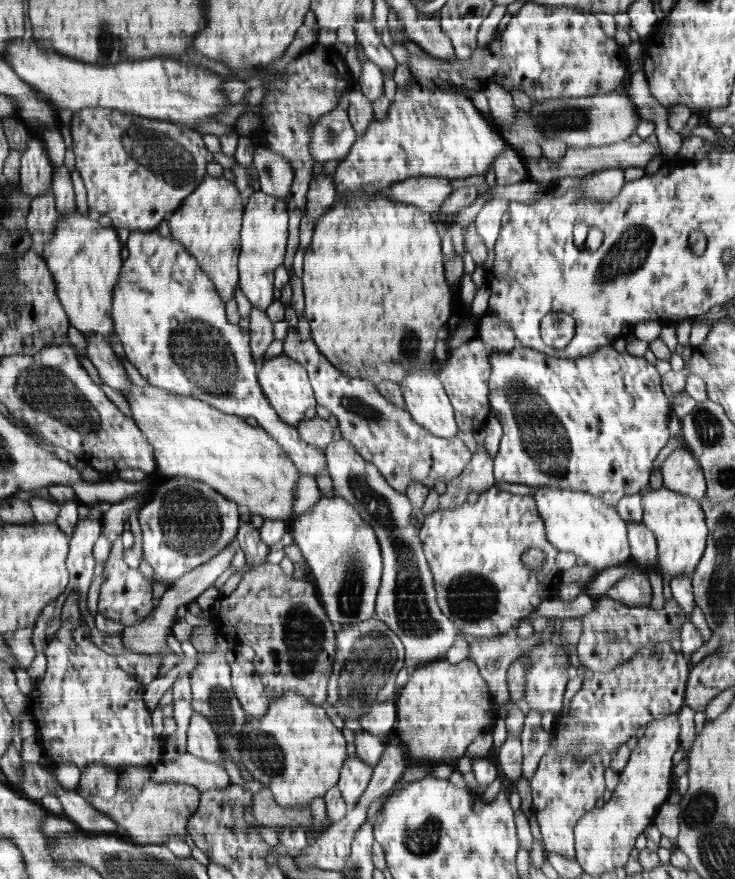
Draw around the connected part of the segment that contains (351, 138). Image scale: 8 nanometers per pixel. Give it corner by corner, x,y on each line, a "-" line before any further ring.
339,108
318,117
311,128
311,152
318,163
344,161
358,138
347,111

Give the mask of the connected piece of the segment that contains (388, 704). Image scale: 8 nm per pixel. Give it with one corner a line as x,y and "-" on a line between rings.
395,699
374,702
373,708
367,714
361,714
363,718
359,721
364,731
385,739
393,734
397,724
397,709

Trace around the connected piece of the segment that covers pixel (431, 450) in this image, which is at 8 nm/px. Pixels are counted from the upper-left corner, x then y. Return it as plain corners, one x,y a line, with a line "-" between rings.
289,326
281,354
307,367
315,387
316,404
327,408
339,421
341,436
348,439
364,460
376,465
378,471
396,492
406,494
412,481
434,488
436,482
454,481
474,456
460,438
438,438
420,426
407,408
388,402
375,383
344,375
316,346
313,338
302,341
294,326

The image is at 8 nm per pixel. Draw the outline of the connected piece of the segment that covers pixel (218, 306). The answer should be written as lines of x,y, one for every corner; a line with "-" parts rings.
158,229
149,232
132,231
126,242
129,256
120,270
119,282
114,290
115,330
125,355
134,364
148,384
170,391
175,395
203,399
204,402
224,411
247,418
253,416
262,429
275,438
287,451
288,457
299,467
299,472
316,478
327,468
325,451
303,441
297,427
280,419
271,402
263,392
258,380
258,364
251,350
248,328
230,322
224,314
222,296
214,290
212,278
203,270
199,261
182,243
170,237
160,237

